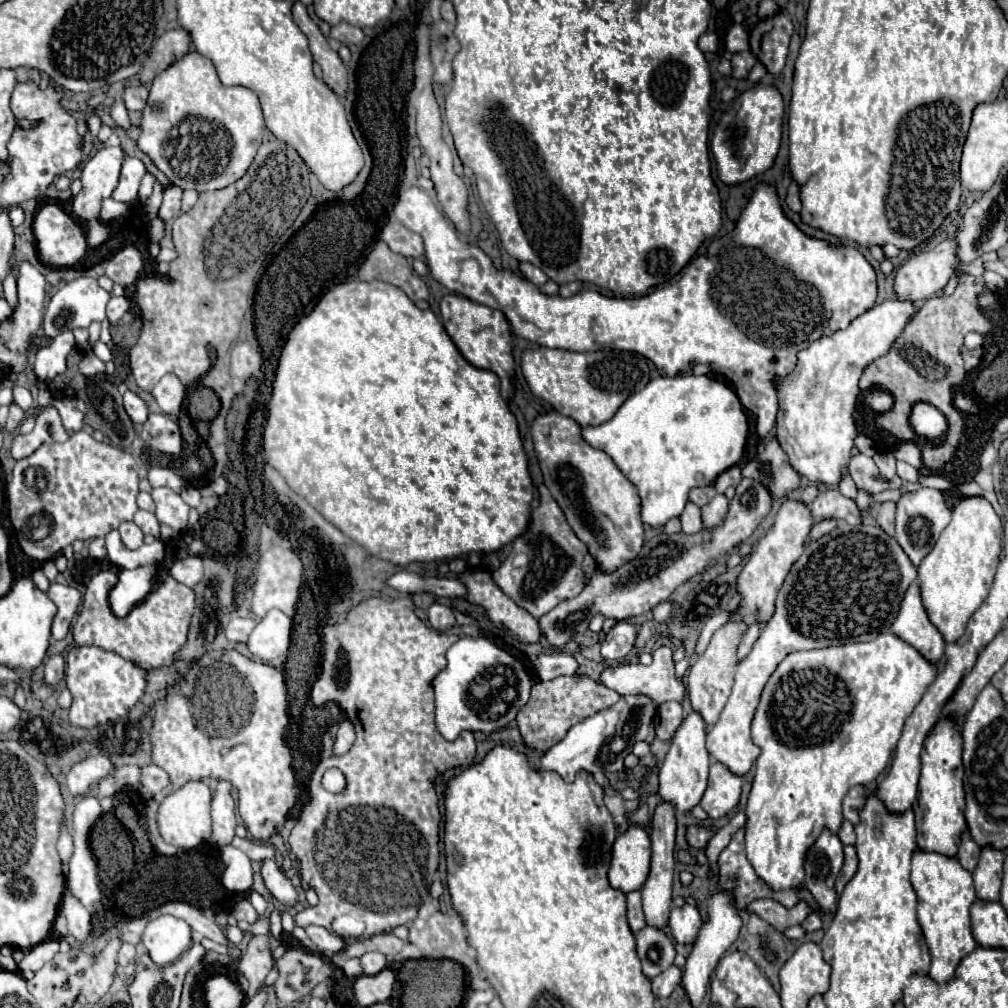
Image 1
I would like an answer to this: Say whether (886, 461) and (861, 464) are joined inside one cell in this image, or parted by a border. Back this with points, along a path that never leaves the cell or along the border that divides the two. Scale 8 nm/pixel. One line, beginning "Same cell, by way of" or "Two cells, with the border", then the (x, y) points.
Two cells, with the border (874, 458), (876, 467), (879, 471), (879, 475)

